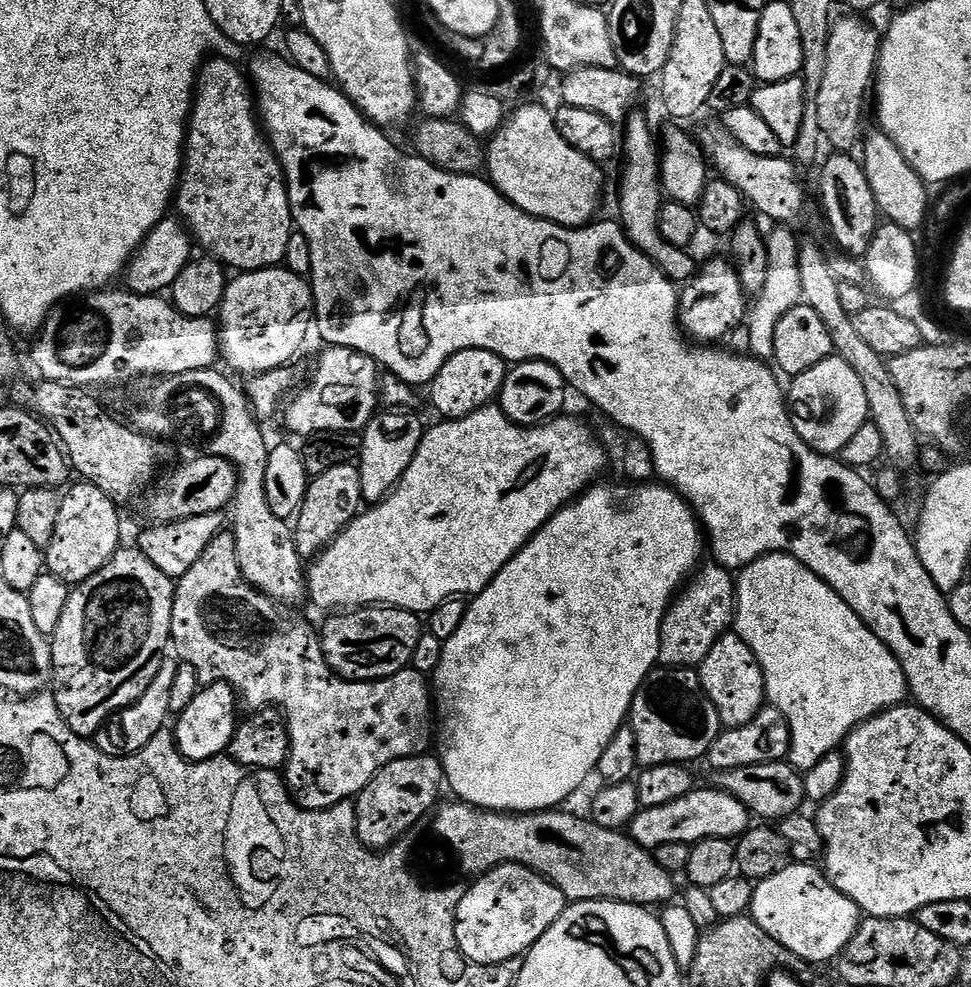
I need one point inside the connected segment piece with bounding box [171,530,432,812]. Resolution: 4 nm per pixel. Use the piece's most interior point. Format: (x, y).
(233, 634)

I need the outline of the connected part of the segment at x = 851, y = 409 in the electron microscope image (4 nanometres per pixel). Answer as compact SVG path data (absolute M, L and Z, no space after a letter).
M833 354L828 359L818 362L810 370L791 377L786 388L788 417L792 420L794 430L806 446L824 456L836 456L862 426L870 420L866 390L862 390L862 381L846 362Z

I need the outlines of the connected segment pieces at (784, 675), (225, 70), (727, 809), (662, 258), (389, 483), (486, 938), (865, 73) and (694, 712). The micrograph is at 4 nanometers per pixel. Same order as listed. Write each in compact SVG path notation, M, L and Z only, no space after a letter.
M771 552L768 556L759 556L754 563L739 569L738 575L735 577L735 587L734 631L737 636L744 639L746 646L750 646L750 650L754 650L754 658L758 658L758 666L762 666L764 694L767 703L778 709L786 718L792 739L787 759L797 772L808 773L815 764L822 762L822 758L826 758L826 754L837 751L858 725L872 716L878 715L879 712L884 712L887 708L897 707L909 699L908 680L904 677L904 671L899 662L896 661L895 654L866 627L862 618L858 618L858 614L854 614L854 610L850 610L848 603L829 584L822 582L822 578L818 578L818 574L814 574L805 564L798 562L793 556L787 556L784 552Z
M212 60L203 65L198 73L196 91L192 101L192 110L188 118L188 127L184 138L184 162L180 169L178 187L174 193L174 208L178 211L179 219L186 225L188 232L194 237L195 243L205 248L205 253L211 254L221 264L232 270L240 272L256 272L259 268L274 268L285 263L284 255L288 252L288 243L294 236L294 221L292 219L292 207L288 201L288 186L284 179L284 169L280 167L280 161L276 158L271 144L268 143L262 125L258 119L258 108L254 103L254 92L249 81L228 60Z
M715 786L697 787L686 798L678 798L675 802L666 802L666 806L641 808L630 825L630 835L641 846L655 850L663 844L687 844L689 846L709 840L722 838L735 841L750 828L750 813L738 798L721 792Z
M640 110L630 112L628 119L625 120L622 128L622 143L620 148L622 156L624 152L624 162L620 172L620 188L618 190L618 206L620 208L620 216L618 215L618 218L621 228L627 233L631 243L640 252L647 254L673 283L682 284L691 280L698 268L697 261L694 262L693 258L689 255L689 251L674 247L674 245L666 242L661 236L660 207L664 203L664 195L663 189L660 187L660 148L657 139L656 142L654 140L647 118L640 113Z
M380 410L364 428L360 440L358 467L365 501L379 502L385 499L396 487L402 474L406 474L426 431L426 424L412 415L416 414L409 414L404 410Z
M500 864L473 884L456 911L456 941L473 964L507 964L523 957L558 922L566 907L558 886L521 864Z
M848 14L848 17L835 19L831 25L829 44L827 46L827 64L822 87L818 94L816 111L821 137L836 149L836 152L846 154L853 151L853 146L859 141L860 118L866 94L870 92L875 70L878 66L881 33L862 21L858 16Z
M657 667L644 677L642 686L632 699L630 727L634 730L636 749L638 750L637 765L641 769L663 764L687 765L688 760L707 757L710 746L718 739L722 731L718 710L710 702L710 698L700 685L700 677L692 668Z

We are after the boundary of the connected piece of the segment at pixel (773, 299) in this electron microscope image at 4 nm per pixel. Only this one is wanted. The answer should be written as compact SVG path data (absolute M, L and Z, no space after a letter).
M777 225L773 229L766 238L768 262L765 285L756 294L756 302L753 307L749 307L744 323L744 331L748 334L749 353L767 364L774 362L774 332L778 322L803 299L799 270L799 239L796 240L791 227Z

